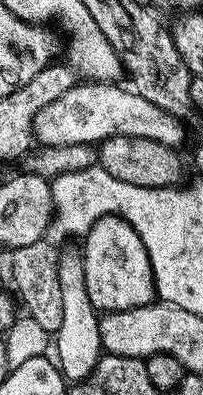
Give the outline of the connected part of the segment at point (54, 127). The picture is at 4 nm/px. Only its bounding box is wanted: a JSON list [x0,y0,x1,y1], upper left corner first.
[34,81,186,148]

